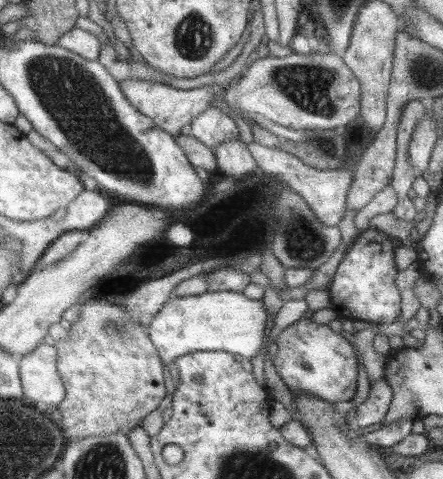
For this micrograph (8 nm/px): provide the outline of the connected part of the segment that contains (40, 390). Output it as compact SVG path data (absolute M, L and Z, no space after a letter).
M42 342L19 360L23 382L23 400L27 404L45 404L57 408L65 398L65 384L57 373L57 349Z

